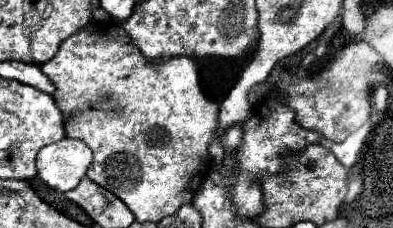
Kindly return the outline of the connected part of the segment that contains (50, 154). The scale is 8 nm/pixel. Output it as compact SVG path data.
M64 137L58 143L46 145L36 159L38 177L56 191L74 189L92 163L92 151L78 139Z

